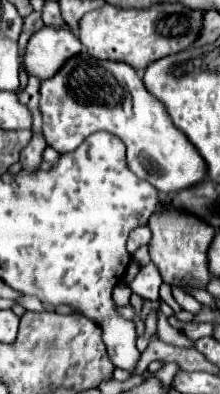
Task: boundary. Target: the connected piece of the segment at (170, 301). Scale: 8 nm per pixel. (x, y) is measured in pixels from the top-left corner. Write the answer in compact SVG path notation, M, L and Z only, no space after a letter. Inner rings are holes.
M162 283L159 290L159 296L165 303L167 303L173 309L175 314L182 310L182 308L173 298L171 287L167 284Z

